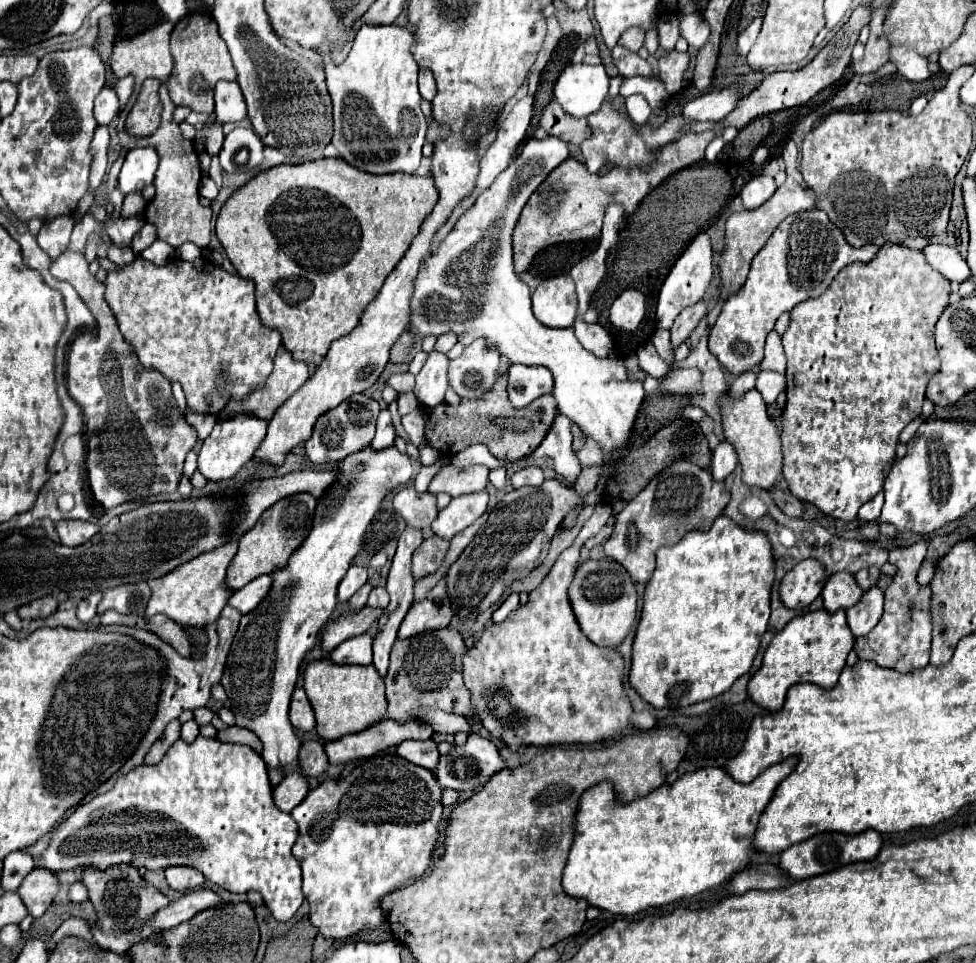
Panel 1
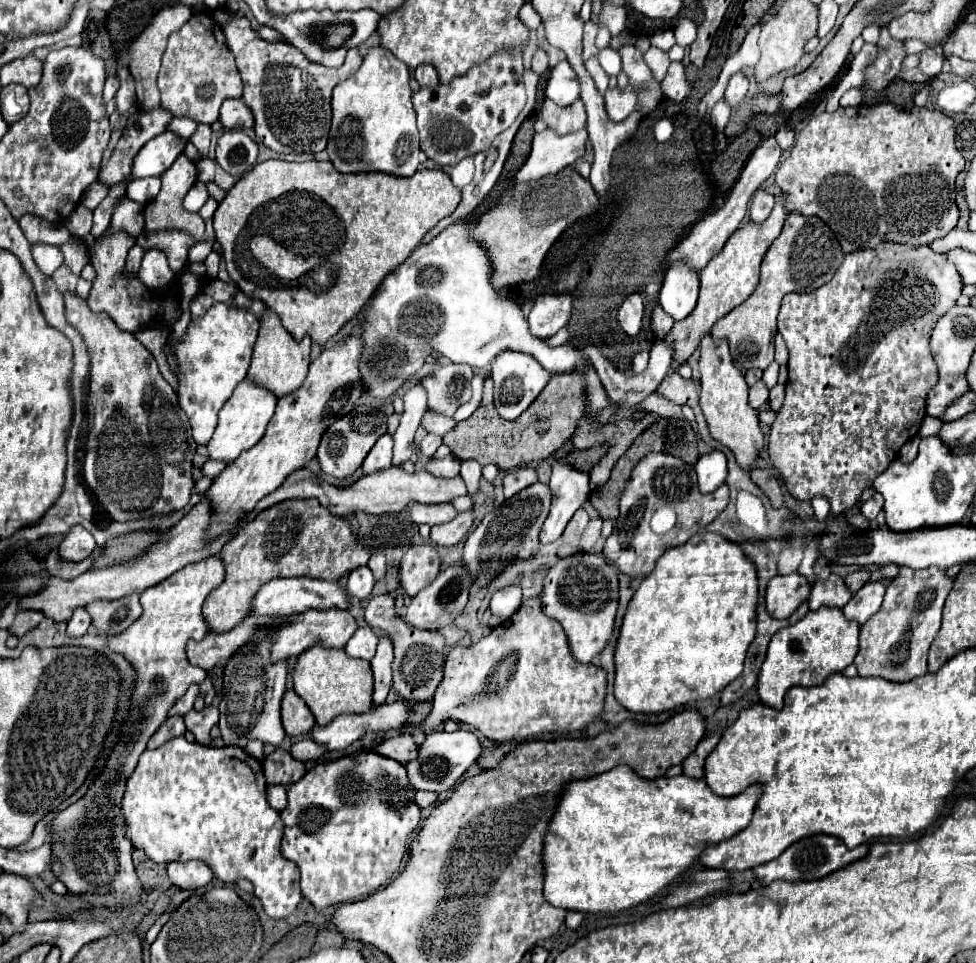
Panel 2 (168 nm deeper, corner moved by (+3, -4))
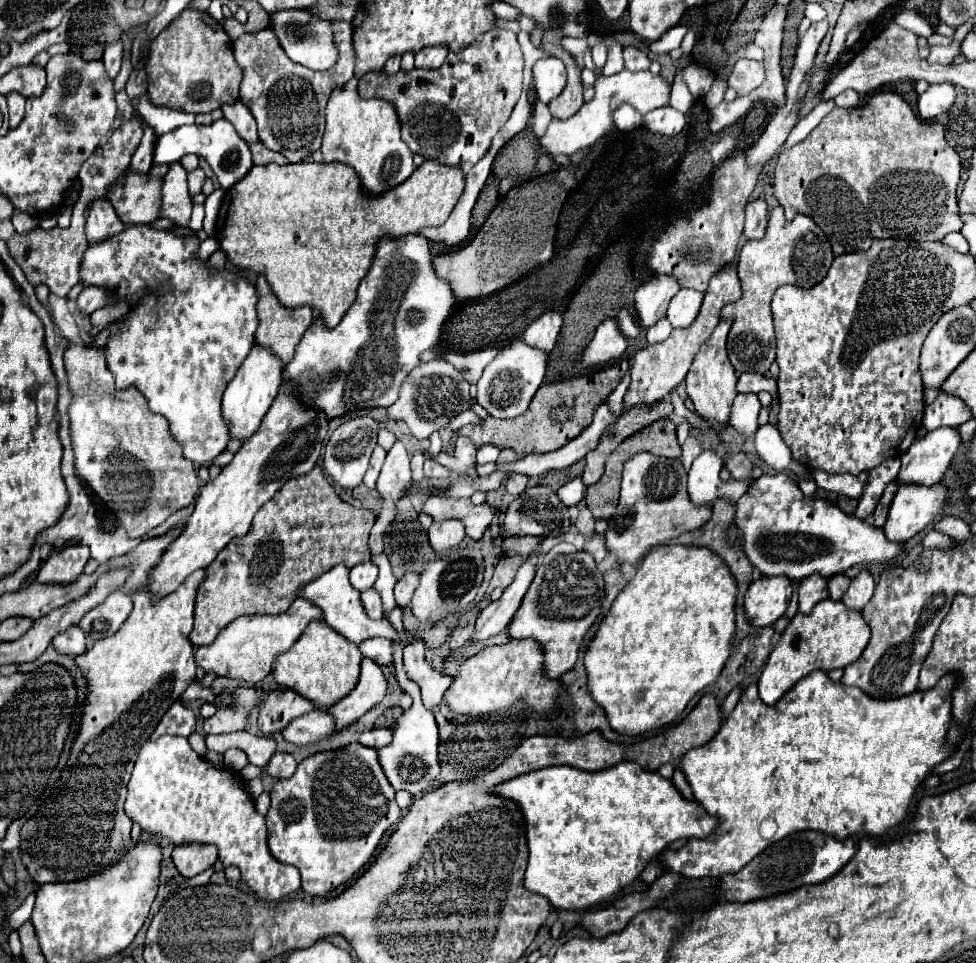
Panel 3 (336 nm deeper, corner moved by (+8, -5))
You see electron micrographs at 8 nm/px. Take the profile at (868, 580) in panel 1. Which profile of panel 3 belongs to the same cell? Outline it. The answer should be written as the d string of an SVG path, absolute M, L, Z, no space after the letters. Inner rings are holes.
M843 573L829 577L829 597L831 597L833 601L841 601L841 597L843 597L843 593L847 591L849 583L851 583L851 579L849 579L847 575L843 575Z

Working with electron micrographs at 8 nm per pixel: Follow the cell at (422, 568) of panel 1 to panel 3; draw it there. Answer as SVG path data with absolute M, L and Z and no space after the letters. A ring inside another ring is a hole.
M407 571L395 585L395 599L397 599L397 605L399 607L409 607L411 603L411 597L413 597L413 591L417 589L417 583L421 579L421 573L417 571Z

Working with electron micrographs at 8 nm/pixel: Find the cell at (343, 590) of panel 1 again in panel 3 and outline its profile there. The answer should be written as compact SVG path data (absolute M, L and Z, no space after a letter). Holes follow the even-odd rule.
M367 561L367 563L359 563L351 569L351 575L349 575L349 581L351 585L357 589L357 591L365 591L369 589L377 579L377 567Z

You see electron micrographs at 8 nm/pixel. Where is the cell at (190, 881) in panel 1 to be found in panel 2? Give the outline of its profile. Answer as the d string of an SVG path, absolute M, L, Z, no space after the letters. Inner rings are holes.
M188 860L188 862L170 862L168 876L176 888L204 888L212 878L212 870L206 862Z

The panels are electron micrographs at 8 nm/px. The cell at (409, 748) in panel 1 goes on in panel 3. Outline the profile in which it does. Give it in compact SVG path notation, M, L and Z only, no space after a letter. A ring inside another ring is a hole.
M371 729L359 737L359 743L363 743L365 747L381 749L381 747L387 747L391 743L391 737L393 737L391 729Z

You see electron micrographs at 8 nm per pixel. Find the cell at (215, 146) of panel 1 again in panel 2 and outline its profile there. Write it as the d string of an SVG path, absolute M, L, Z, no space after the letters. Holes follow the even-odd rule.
M202 158L202 160L196 164L196 168L198 168L198 180L200 180L200 182L208 184L208 182L214 180L214 168L216 168L216 162L214 162L212 158Z

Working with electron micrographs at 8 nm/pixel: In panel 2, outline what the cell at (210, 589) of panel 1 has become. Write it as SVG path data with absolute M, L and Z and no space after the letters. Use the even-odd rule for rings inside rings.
M208 556L200 562L184 566L180 572L174 572L170 578L144 590L140 594L140 602L144 608L142 616L130 628L126 628L122 634L110 638L106 644L110 650L122 654L132 664L136 676L134 676L134 690L130 696L130 710L128 710L128 716L124 718L122 728L120 728L120 732L122 732L120 740L110 750L102 772L98 772L94 776L88 792L78 802L70 804L66 810L62 810L54 816L54 820L48 828L50 842L54 844L52 854L58 860L52 864L52 874L58 880L62 880L64 886L72 894L102 894L102 896L122 898L122 900L142 894L142 886L138 882L138 876L136 876L134 864L132 864L132 842L126 836L126 824L122 818L122 798L124 798L124 790L126 790L126 780L132 776L140 754L146 750L148 740L160 728L160 724L168 718L168 712L176 704L176 700L184 696L184 692L188 690L190 684L202 684L206 678L206 672L202 668L196 668L188 662L186 642L188 640L200 642L208 634L208 626L202 618L200 608L202 608L206 596L220 582L224 582L224 564L218 556Z

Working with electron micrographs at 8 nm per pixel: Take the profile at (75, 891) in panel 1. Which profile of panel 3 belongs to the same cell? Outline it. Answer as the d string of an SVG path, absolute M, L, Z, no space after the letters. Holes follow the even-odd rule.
M31 893L31 895L21 903L21 907L15 909L15 911L11 913L5 925L10 927L11 930L17 930L27 919L29 919L29 915L31 915L31 911L33 911L33 905L35 905L35 899L37 899L35 893Z

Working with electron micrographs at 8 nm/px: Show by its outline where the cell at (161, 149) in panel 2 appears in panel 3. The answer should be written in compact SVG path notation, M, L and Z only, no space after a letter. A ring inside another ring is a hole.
M227 119L213 121L211 125L185 125L185 127L171 131L171 133L159 135L155 141L155 149L153 149L153 165L163 165L163 163L169 165L169 163L175 163L183 155L189 155L189 153L195 153L209 163L209 167L217 175L223 189L233 187L253 167L249 145L239 137L235 127Z

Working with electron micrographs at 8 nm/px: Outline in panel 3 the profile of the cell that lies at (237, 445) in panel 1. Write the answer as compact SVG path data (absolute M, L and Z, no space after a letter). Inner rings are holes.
M255 345L223 393L221 413L229 427L229 439L247 441L259 429L261 419L277 397L281 383L281 361L275 355L269 355L269 349Z

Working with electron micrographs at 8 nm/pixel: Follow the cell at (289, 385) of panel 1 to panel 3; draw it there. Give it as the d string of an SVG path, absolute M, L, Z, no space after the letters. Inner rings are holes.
M259 277L257 279L257 295L259 295L259 303L257 303L257 315L259 315L259 327L255 331L255 343L257 345L263 345L267 347L271 353L275 353L283 367L289 363L289 359L293 359L293 353L295 353L295 347L297 343L301 341L303 337L303 331L311 327L313 323L313 311L309 307L299 307L295 311L289 311L285 309L277 299L275 295L271 293L265 277Z

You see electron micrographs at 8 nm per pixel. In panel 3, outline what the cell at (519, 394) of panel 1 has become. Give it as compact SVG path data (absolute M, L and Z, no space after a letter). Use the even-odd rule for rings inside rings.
M515 341L511 347L503 349L483 371L477 381L477 403L495 419L515 419L525 413L535 391L543 383L547 371L547 353L529 347L523 341Z

